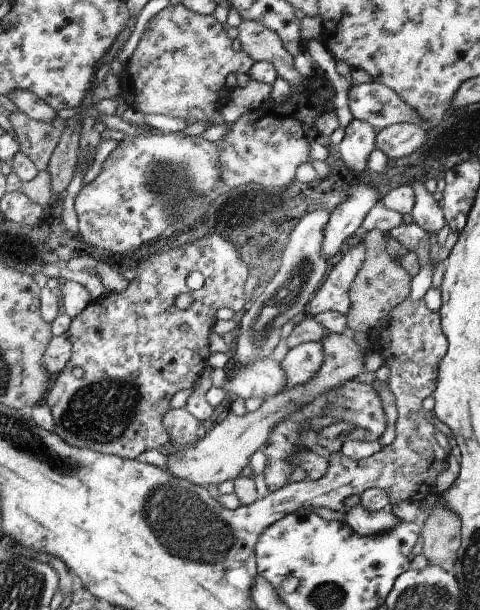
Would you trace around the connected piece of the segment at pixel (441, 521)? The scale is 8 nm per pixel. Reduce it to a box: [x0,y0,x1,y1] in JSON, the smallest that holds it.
[421,502,461,571]

